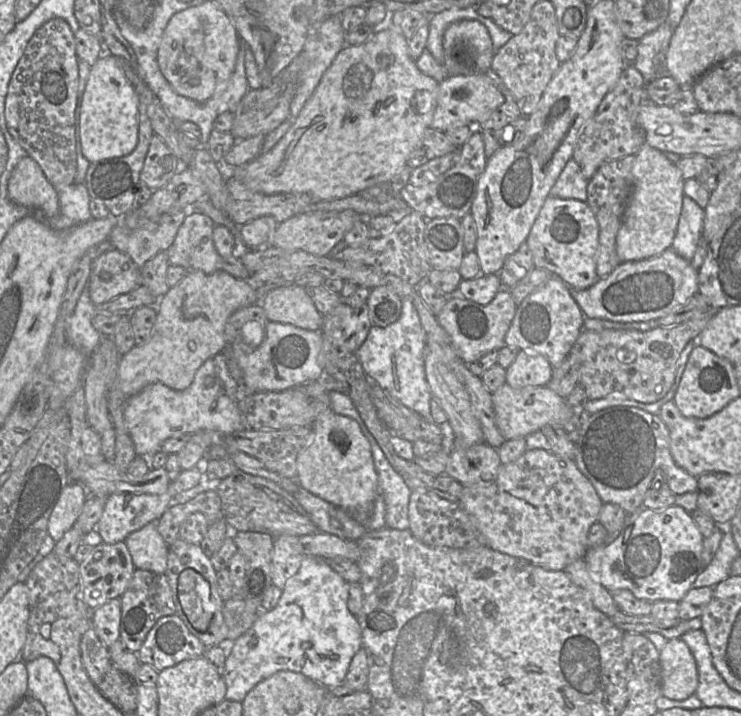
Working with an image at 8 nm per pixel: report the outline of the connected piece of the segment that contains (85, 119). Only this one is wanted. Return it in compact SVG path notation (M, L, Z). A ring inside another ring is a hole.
M105 51L90 67L86 85L76 108L76 140L90 162L122 157L137 146L139 133L139 97L129 82L118 58Z

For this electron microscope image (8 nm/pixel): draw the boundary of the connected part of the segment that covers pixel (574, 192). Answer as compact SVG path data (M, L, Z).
M572 158L551 189L550 196L587 202L587 183L579 165Z

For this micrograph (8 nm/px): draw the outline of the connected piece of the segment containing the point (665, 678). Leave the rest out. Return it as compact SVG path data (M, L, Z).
M681 638L668 639L659 653L663 696L684 700L695 694L697 665L686 643Z

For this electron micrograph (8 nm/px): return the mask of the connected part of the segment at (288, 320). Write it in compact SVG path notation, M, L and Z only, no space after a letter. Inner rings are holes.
M303 286L272 289L261 299L261 304L269 321L322 332L324 316L317 310Z

